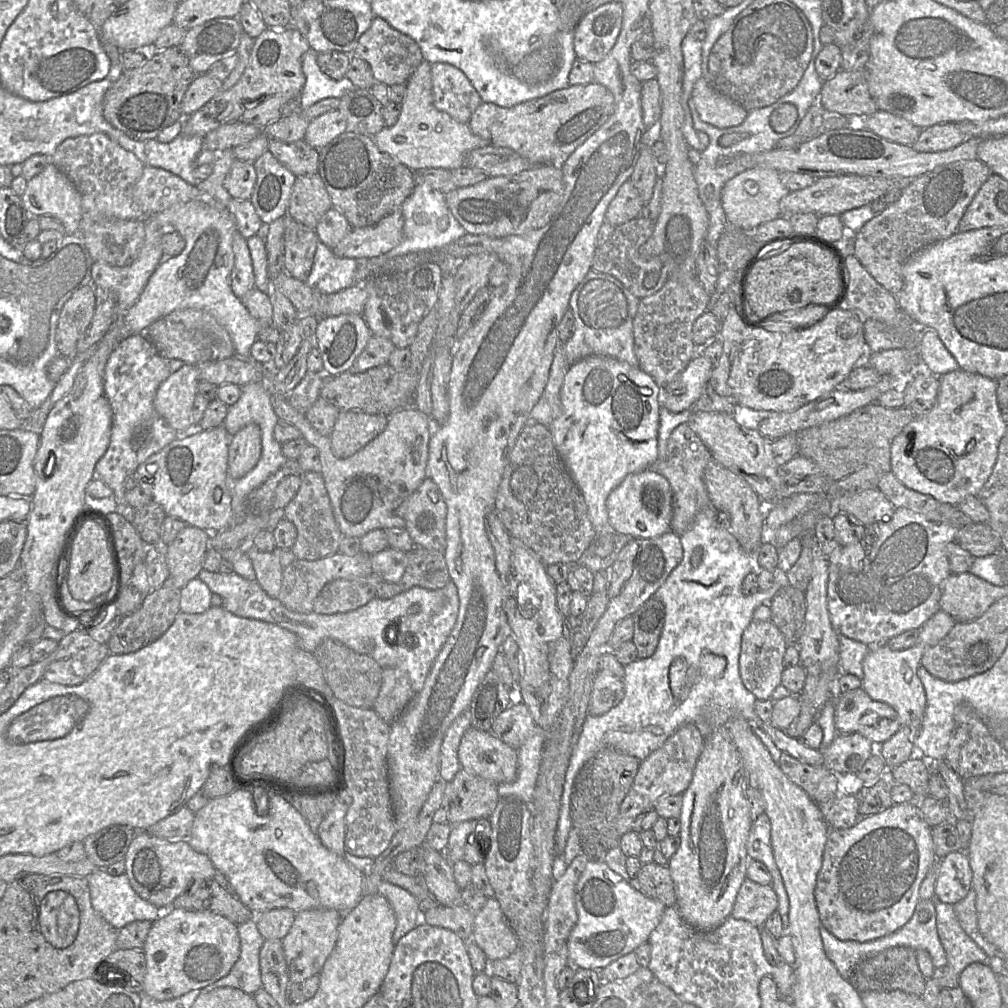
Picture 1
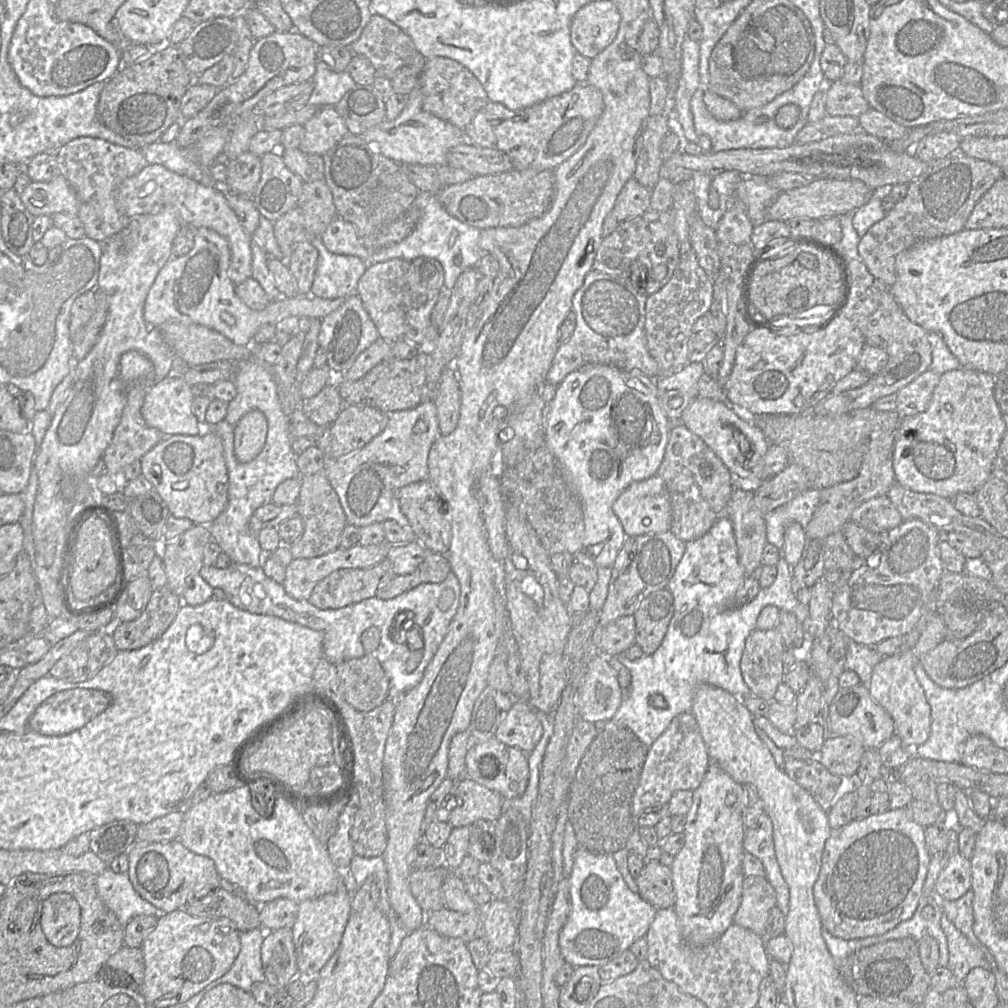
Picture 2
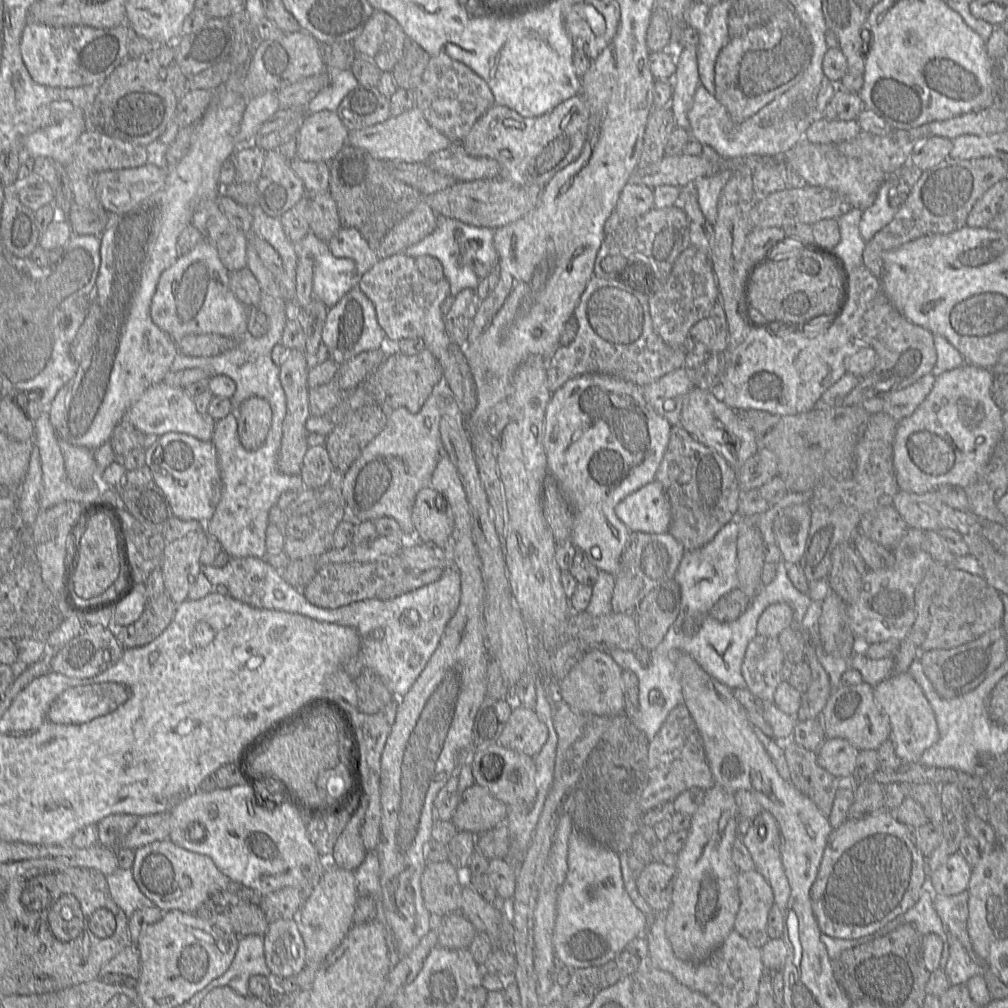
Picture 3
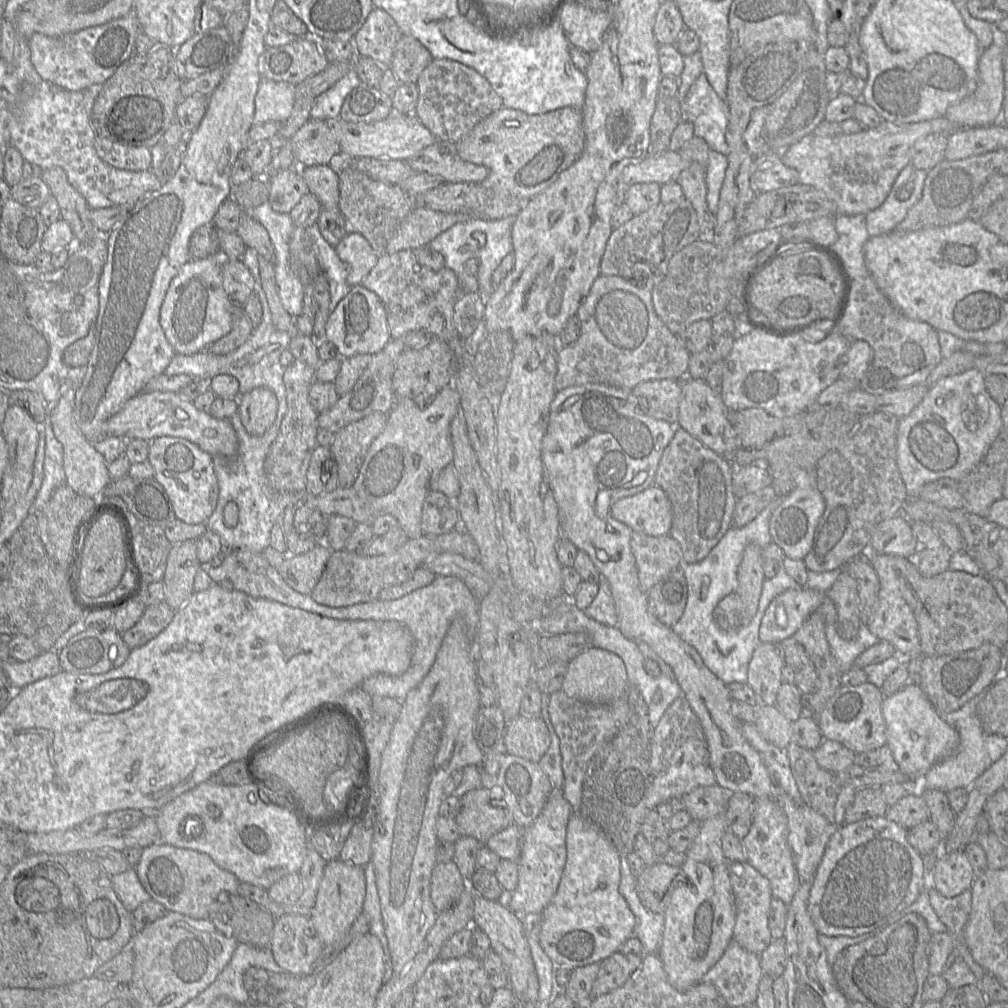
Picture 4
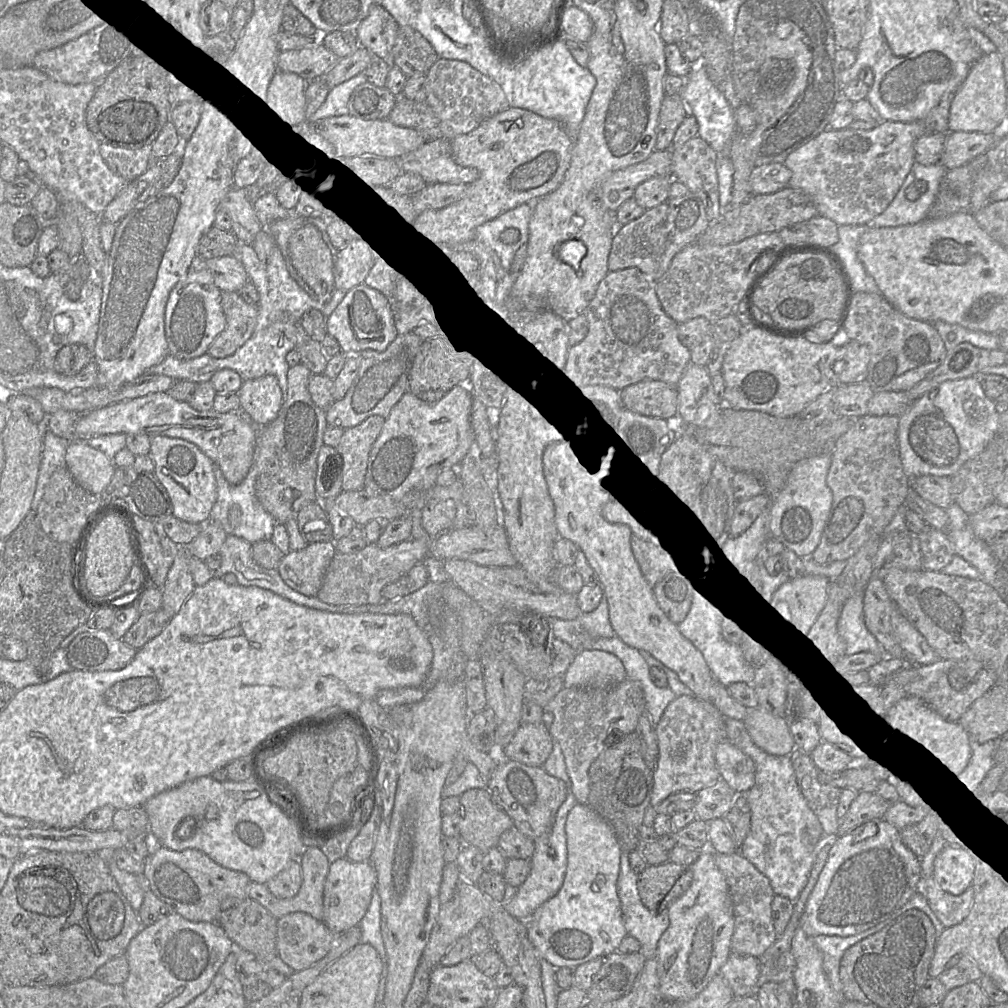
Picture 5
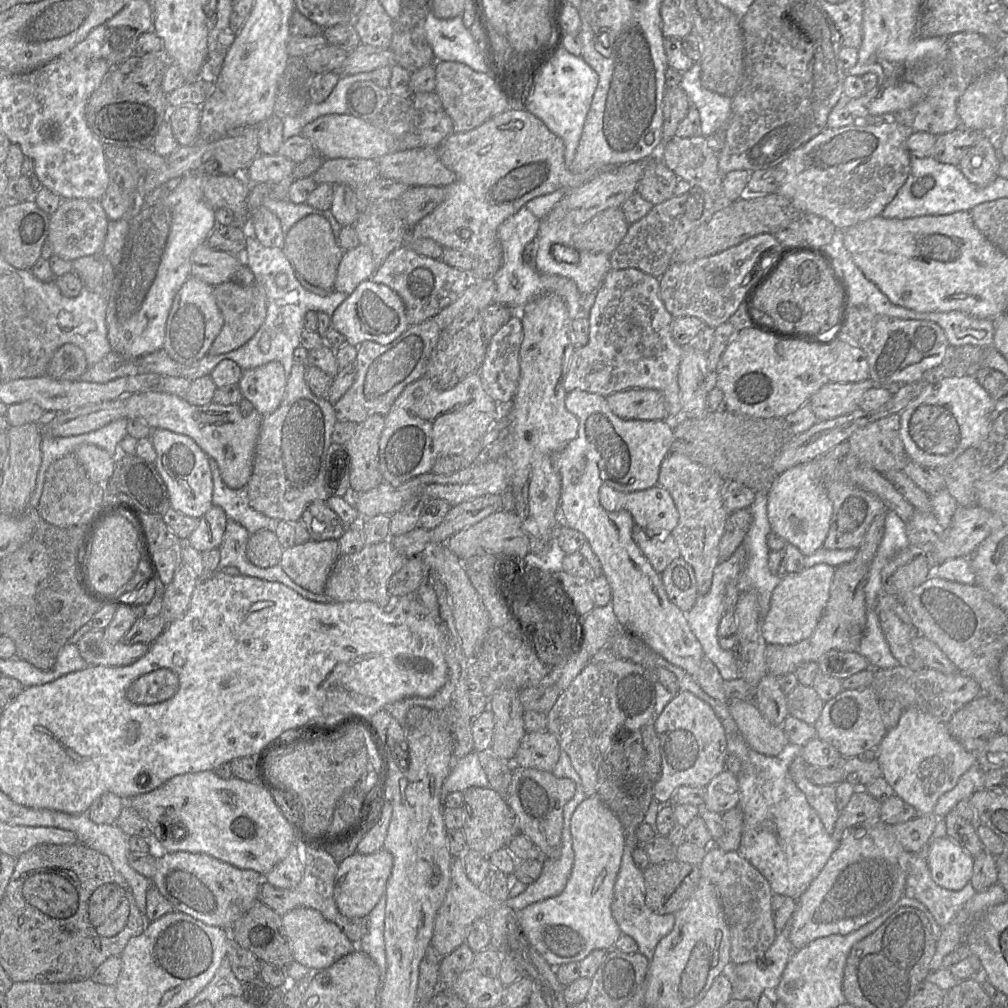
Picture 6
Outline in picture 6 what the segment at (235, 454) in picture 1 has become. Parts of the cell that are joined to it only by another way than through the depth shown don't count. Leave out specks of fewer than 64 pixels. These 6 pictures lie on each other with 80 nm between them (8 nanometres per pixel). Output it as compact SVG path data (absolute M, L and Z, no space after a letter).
M272 361L243 372L238 383L243 398L261 415L274 412L282 403L288 377L283 365Z

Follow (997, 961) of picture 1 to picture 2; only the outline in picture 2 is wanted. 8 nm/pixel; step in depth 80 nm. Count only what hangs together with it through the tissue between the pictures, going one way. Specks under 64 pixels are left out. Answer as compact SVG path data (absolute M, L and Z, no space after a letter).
M970 888L964 896L956 901L944 901L943 912L955 927L969 940L969 942L982 951L984 957L990 962L990 964L995 964L992 953L980 942L973 931L973 898L974 892L973 889Z

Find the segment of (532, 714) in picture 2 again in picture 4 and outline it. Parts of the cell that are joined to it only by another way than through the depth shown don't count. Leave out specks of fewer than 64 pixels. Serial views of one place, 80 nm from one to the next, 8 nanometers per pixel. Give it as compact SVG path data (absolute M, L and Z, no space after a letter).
M519 714L507 723L503 749L511 755L538 763L550 742L549 730L540 716Z

